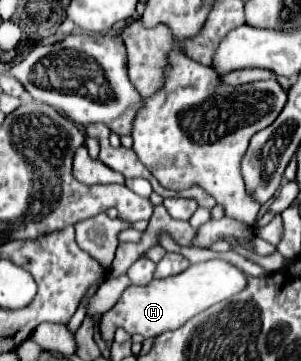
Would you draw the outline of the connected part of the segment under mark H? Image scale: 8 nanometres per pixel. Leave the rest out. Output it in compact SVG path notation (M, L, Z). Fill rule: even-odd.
M211 259L205 263L189 265L183 273L171 275L167 279L153 279L149 285L137 287L129 285L117 303L99 317L99 335L105 343L113 341L117 329L125 329L129 335L141 333L147 337L157 337L165 331L173 331L181 327L185 321L195 317L197 313L209 309L211 305L229 299L245 287L245 275L239 267L225 259Z

